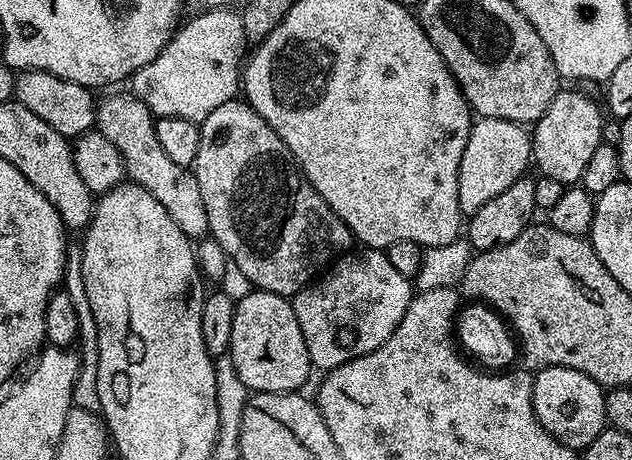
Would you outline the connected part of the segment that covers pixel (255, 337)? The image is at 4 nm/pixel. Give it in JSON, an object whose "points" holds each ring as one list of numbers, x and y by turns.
{"points":[[256,288,236,299,235,325,231,328,228,358,239,372,239,380,250,392,259,394,292,394,302,389,311,367,303,328,295,320,290,299]]}

